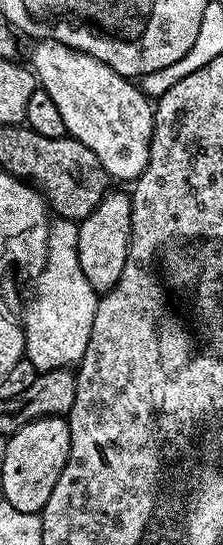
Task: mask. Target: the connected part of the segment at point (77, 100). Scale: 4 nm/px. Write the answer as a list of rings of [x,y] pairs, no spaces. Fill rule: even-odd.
[[[40,40],[33,46],[35,48],[31,50],[30,60],[28,59],[29,67],[40,87],[51,96],[52,102],[56,102],[68,135],[73,140],[84,142],[84,146],[88,146],[88,150],[92,150],[92,154],[100,158],[100,166],[104,166],[107,176],[115,181],[137,180],[144,166],[148,166],[148,150],[154,129],[154,104],[151,97],[133,79],[121,76],[119,72],[112,70],[112,66],[88,54],[72,50],[55,40]]]

